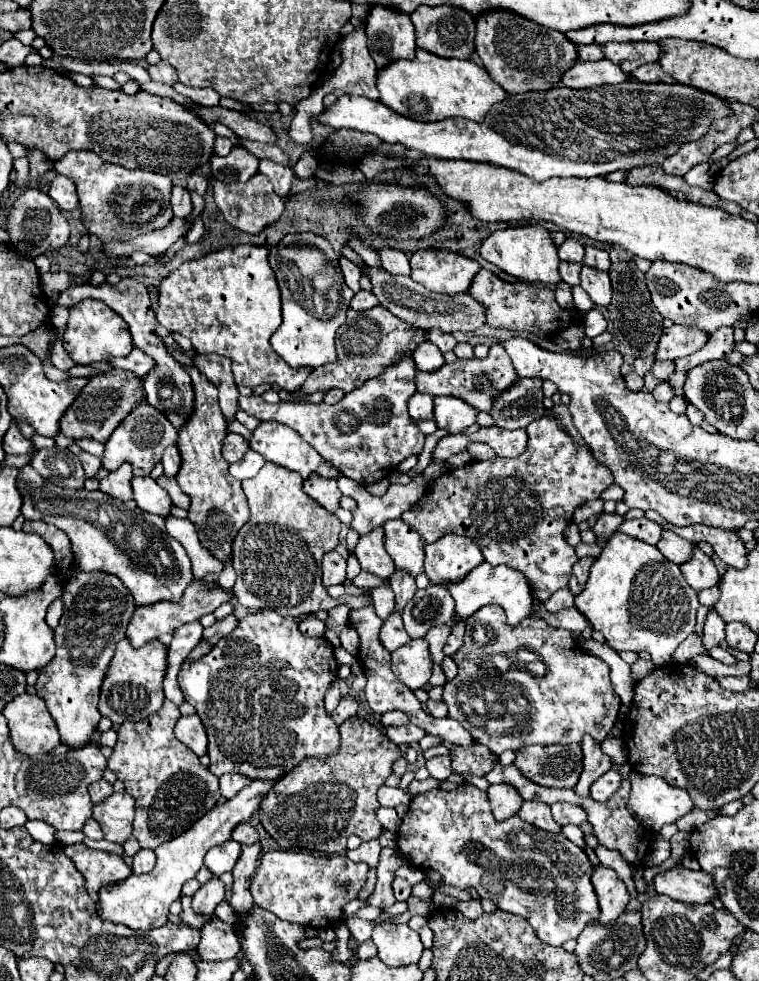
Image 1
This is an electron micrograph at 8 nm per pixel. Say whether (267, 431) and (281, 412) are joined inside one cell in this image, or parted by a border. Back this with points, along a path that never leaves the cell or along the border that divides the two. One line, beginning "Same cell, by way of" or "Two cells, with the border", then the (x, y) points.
Two cells, with the border (262, 422), (274, 421), (291, 427), (311, 447), (314, 447), (327, 463), (330, 463), (338, 470)

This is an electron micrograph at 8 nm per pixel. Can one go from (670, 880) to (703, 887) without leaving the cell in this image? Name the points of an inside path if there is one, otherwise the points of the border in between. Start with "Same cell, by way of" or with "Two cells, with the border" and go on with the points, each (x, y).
Same cell, by way of (687, 886)

